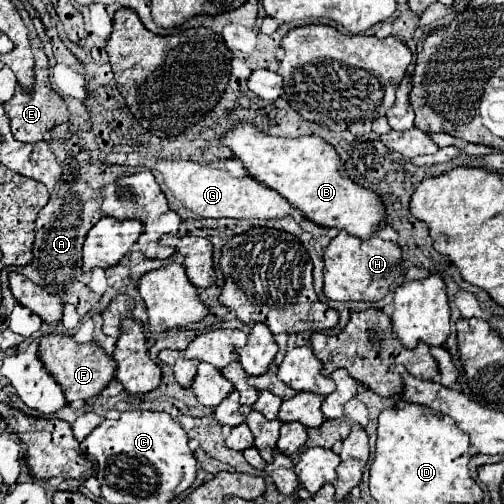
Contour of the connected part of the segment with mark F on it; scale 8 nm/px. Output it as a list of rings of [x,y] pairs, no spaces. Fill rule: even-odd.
[[[58,334],[42,336],[38,346],[38,356],[46,366],[46,370],[62,386],[68,402],[86,400],[90,396],[100,394],[100,390],[114,378],[114,372],[116,372],[112,358],[98,344],[94,342],[78,344],[72,336],[58,336]]]

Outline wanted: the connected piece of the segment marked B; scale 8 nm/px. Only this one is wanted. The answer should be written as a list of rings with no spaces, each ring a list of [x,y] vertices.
[[[248,122],[234,126],[224,136],[234,156],[246,166],[246,170],[262,184],[284,196],[296,210],[308,220],[320,226],[334,226],[336,230],[350,232],[362,240],[370,240],[378,228],[388,224],[388,212],[384,212],[384,200],[370,188],[364,188],[344,172],[338,152],[322,138],[276,138],[262,134]]]

